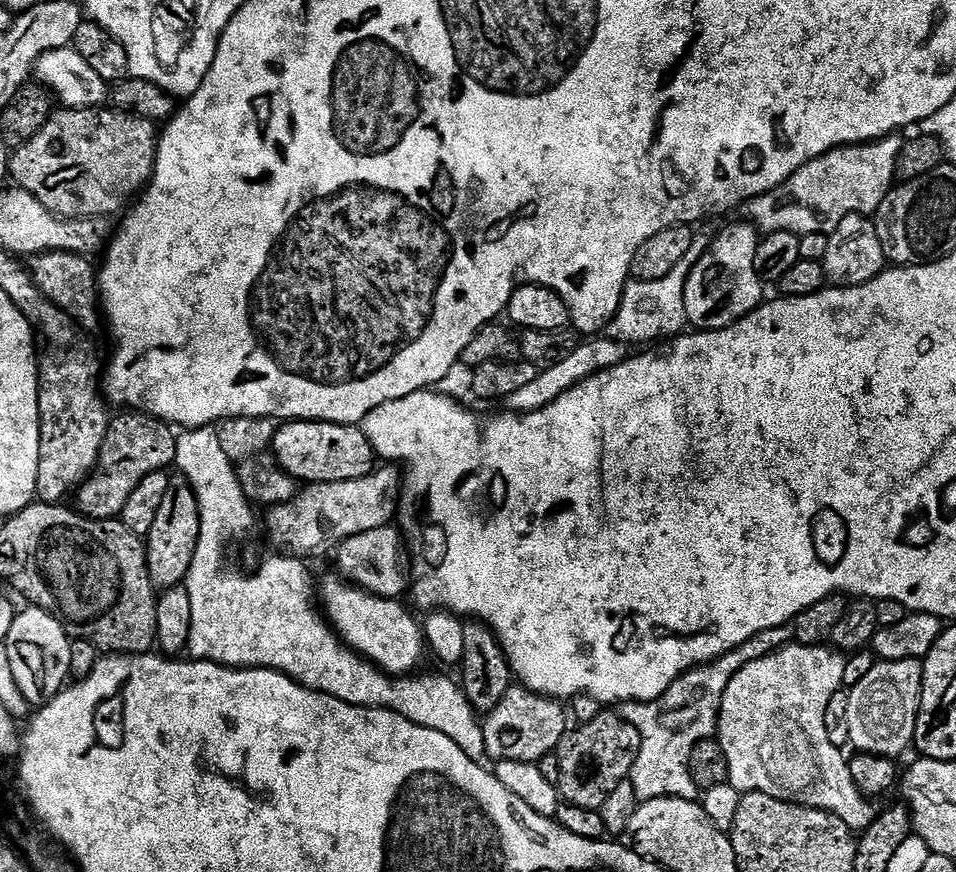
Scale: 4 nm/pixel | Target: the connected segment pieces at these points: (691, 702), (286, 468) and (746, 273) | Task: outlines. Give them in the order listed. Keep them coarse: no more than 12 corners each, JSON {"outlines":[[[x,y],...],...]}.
{"outlines":[[[762,630],[679,676],[624,702],[640,735],[640,802],[696,800],[690,750],[716,736],[722,694],[750,661],[795,641]],[[290,420],[270,452],[305,485],[374,468],[363,427]],[[732,224],[684,291],[688,324],[717,332],[765,303],[758,232]]]}

